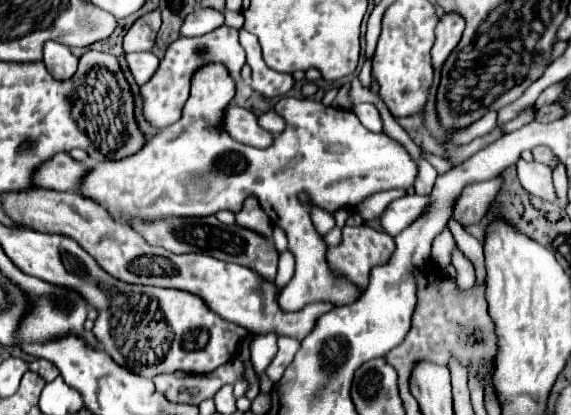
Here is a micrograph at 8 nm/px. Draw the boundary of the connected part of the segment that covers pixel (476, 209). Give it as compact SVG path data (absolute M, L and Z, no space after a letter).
M495 177L495 179L490 179L490 181L484 181L484 183L474 183L474 185L468 185L464 191L462 191L462 195L458 197L458 203L456 203L456 207L454 207L454 217L466 227L466 225L472 225L472 223L478 223L486 213L488 213L488 209L490 209L490 205L492 205L492 201L494 201L498 191L500 190L502 179L500 181Z

